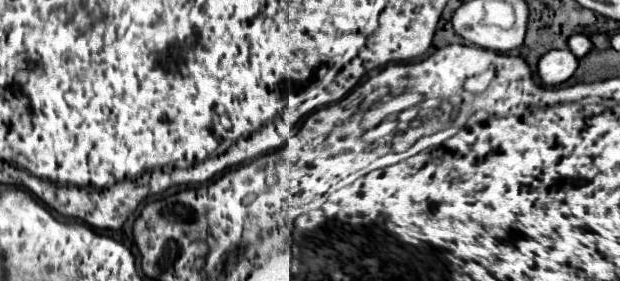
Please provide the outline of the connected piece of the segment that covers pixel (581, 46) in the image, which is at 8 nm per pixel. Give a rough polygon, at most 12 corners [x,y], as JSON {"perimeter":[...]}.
{"perimeter":[[573,35],[569,49],[583,57],[593,49],[587,35]]}

